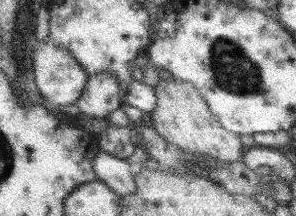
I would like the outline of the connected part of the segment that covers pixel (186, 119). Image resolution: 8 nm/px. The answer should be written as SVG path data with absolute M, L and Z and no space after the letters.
M173 76L170 79L161 79L159 83L156 89L160 104L157 111L149 118L168 141L196 156L208 156L226 164L245 162L248 149L244 147L242 137L239 133L224 128L223 123L207 103L207 99L200 94L200 90L191 85L190 81L180 81Z

